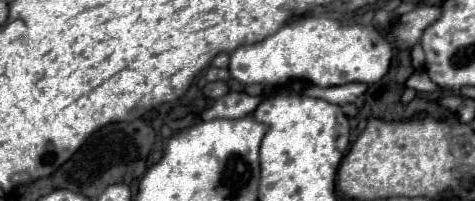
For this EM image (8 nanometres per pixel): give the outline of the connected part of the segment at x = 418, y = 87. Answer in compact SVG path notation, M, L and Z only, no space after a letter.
M417 71L417 73L413 73L413 75L409 77L409 81L407 81L407 87L415 89L415 91L445 91L445 89L437 87L437 85L427 77L425 71Z

